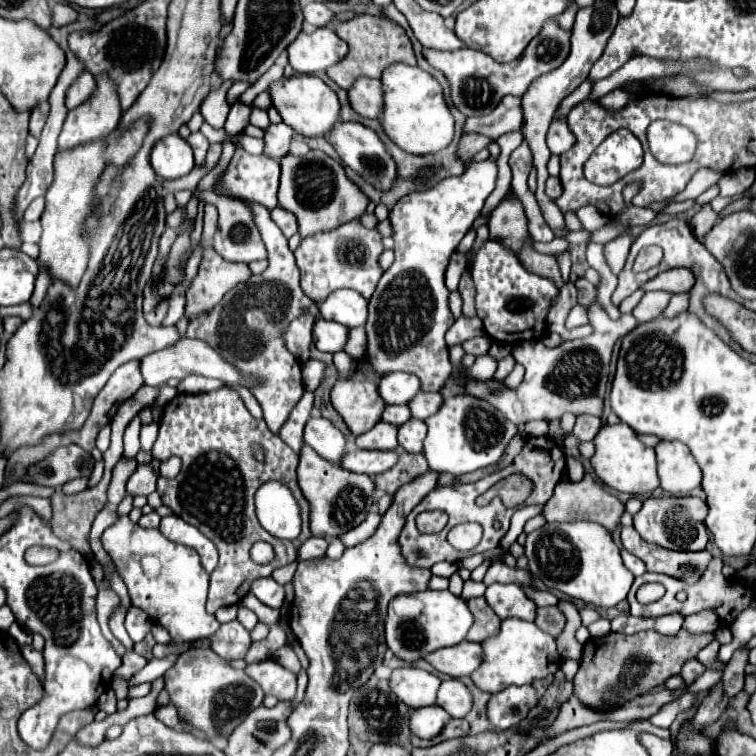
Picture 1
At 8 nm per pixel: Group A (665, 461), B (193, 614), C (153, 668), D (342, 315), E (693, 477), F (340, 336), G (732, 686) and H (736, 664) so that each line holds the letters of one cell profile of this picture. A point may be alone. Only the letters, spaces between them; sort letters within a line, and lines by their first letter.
A E
B
C
D
F
G H

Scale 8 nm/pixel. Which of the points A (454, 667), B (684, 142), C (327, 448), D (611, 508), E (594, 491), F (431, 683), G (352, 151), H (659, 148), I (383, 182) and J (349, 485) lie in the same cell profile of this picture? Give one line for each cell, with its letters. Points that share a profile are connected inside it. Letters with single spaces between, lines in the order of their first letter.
A
B H
C
D E
F
G I
J

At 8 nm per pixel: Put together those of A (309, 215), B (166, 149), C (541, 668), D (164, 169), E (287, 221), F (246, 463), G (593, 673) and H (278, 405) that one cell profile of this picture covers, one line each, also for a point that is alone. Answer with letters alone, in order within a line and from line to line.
A
B D
C
E
F
G
H

